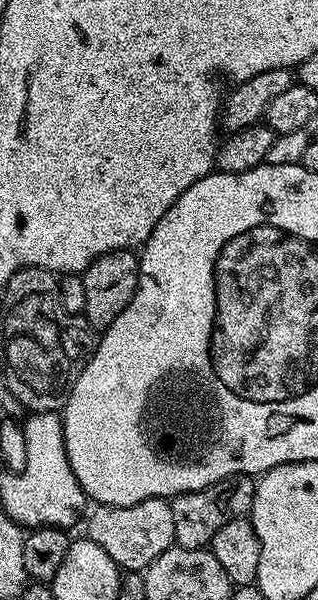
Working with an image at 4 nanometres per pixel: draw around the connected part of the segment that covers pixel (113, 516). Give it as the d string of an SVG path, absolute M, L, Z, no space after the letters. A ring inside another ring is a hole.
M161 496L132 506L103 504L85 517L85 524L85 535L89 540L96 542L96 546L100 546L100 550L104 550L104 554L126 572L142 572L174 544L170 500Z

